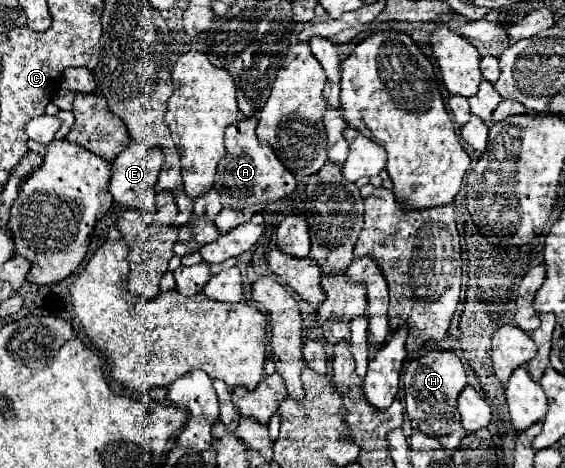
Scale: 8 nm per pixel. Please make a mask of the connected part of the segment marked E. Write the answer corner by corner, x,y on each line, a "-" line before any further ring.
130,140
128,146
112,160
112,176
110,176
110,186
108,186
110,194
114,196
116,202
124,206
154,212
154,196
156,196
154,186
156,186
162,164
164,164
164,152
158,146
144,148
136,140

